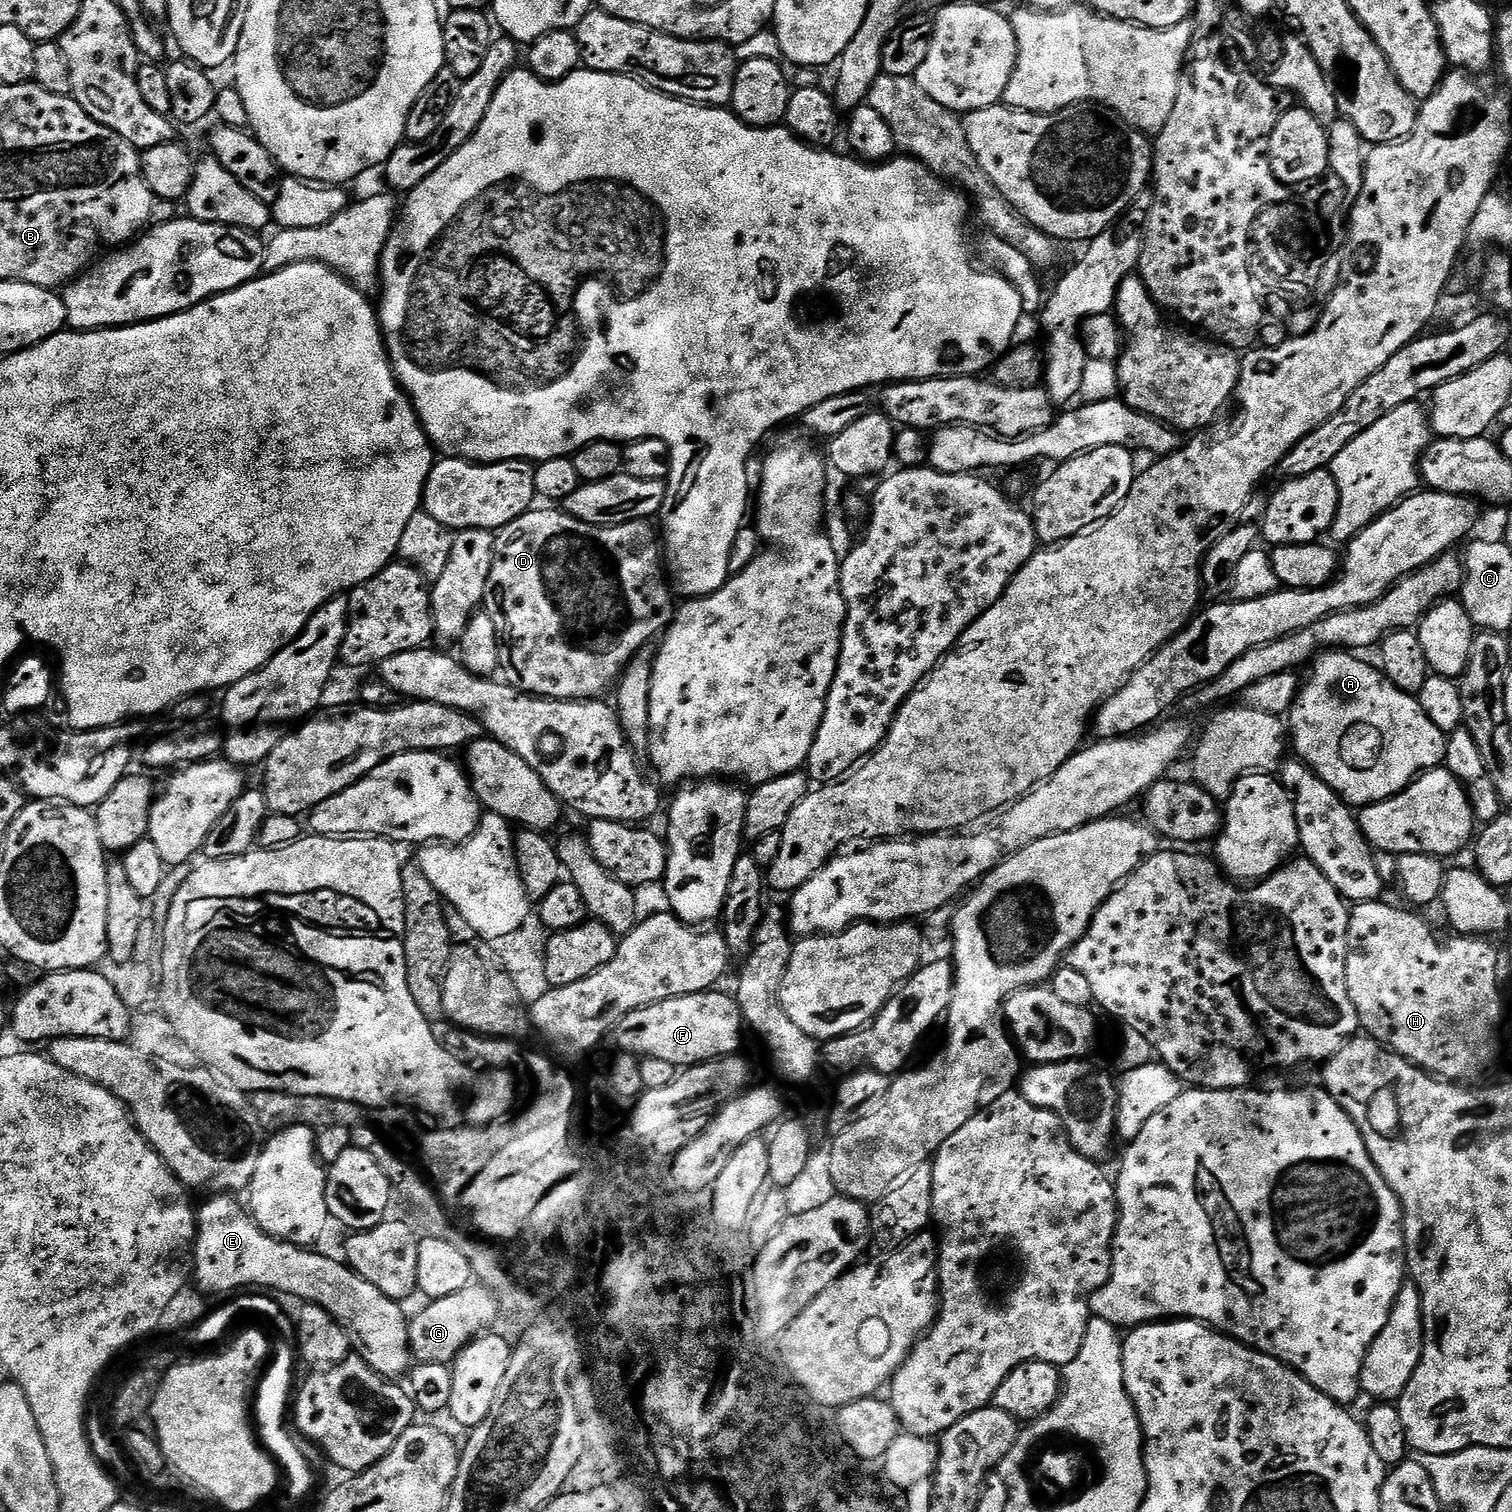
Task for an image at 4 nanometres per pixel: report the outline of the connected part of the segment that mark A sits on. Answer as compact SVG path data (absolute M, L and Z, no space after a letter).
M1328 650L1315 657L1312 677L1300 689L1290 713L1290 736L1296 739L1295 755L1352 806L1377 804L1403 792L1421 772L1443 765L1446 734L1430 722L1413 693L1398 690L1375 663L1359 660L1348 650Z

